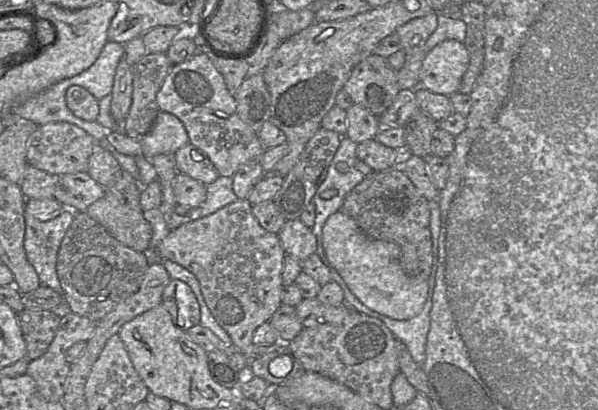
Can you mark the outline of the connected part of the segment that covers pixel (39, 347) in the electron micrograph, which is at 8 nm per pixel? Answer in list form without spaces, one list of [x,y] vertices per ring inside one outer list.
[[[28,310],[17,313],[17,321],[26,344],[26,358],[40,358],[51,344],[61,318],[51,310]]]

